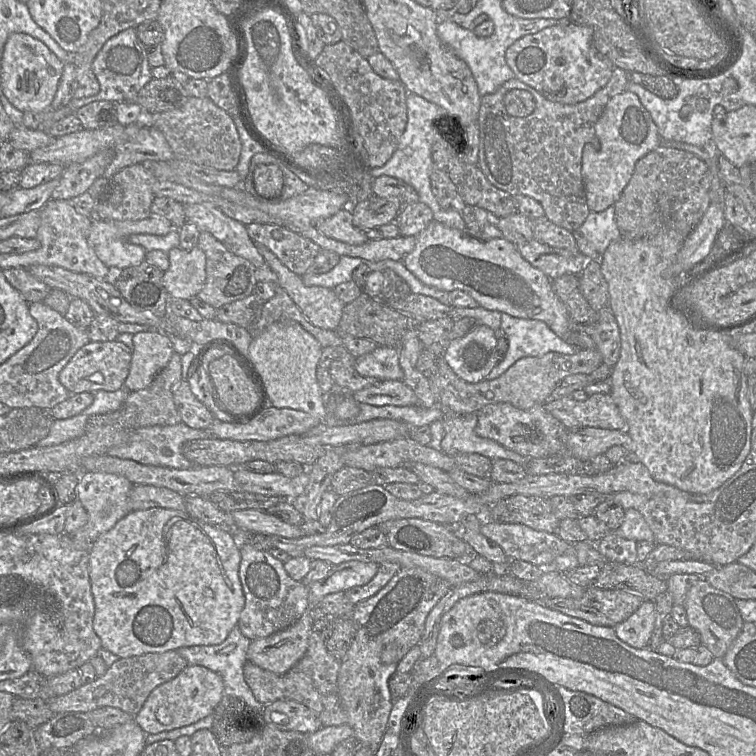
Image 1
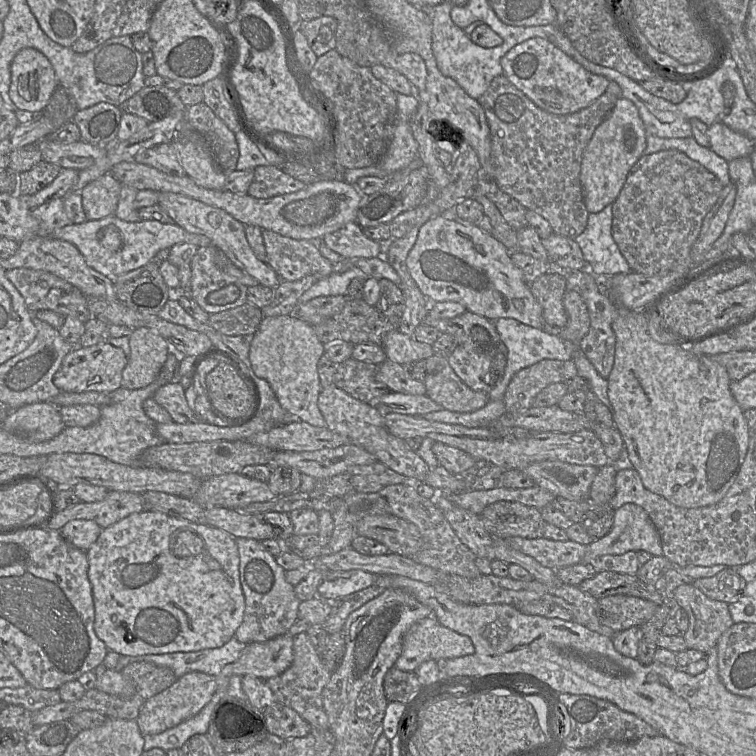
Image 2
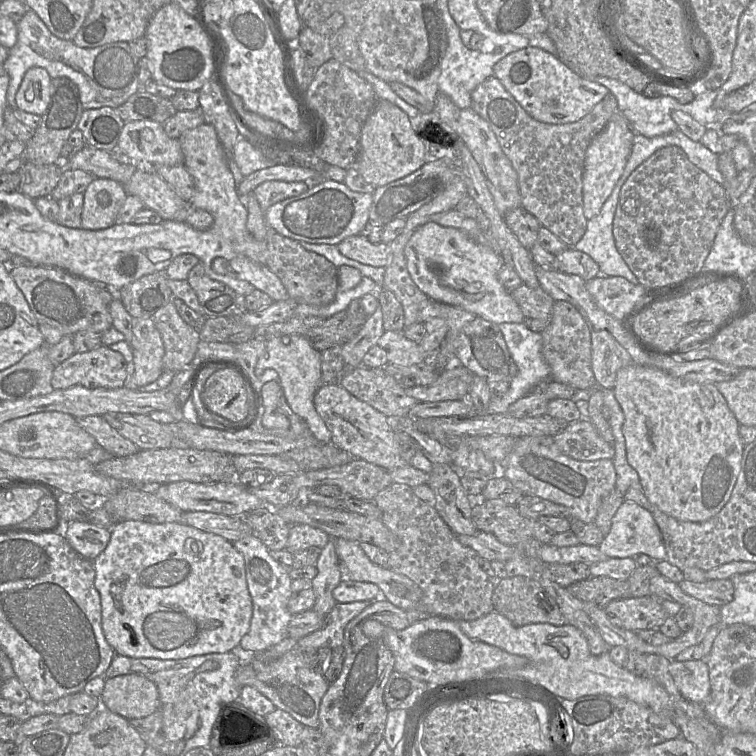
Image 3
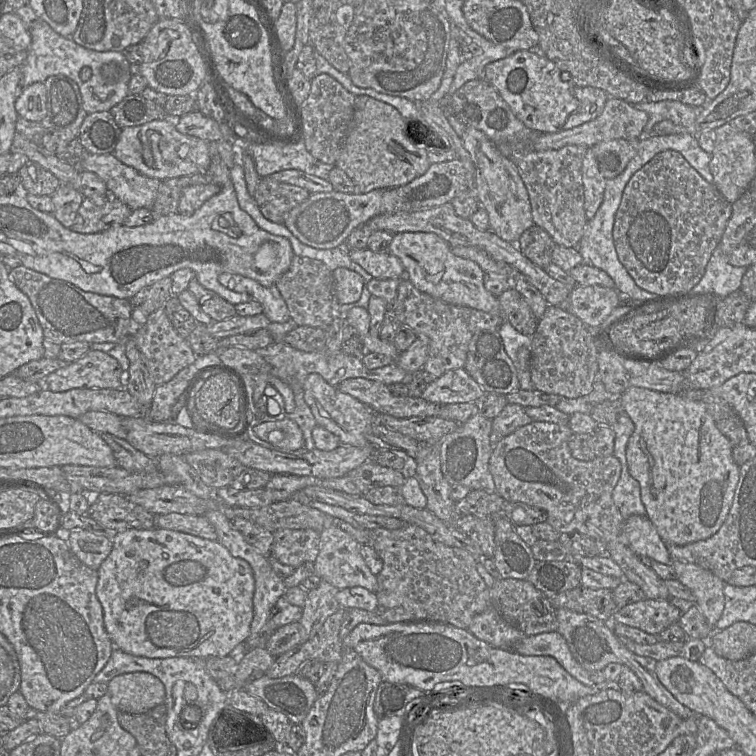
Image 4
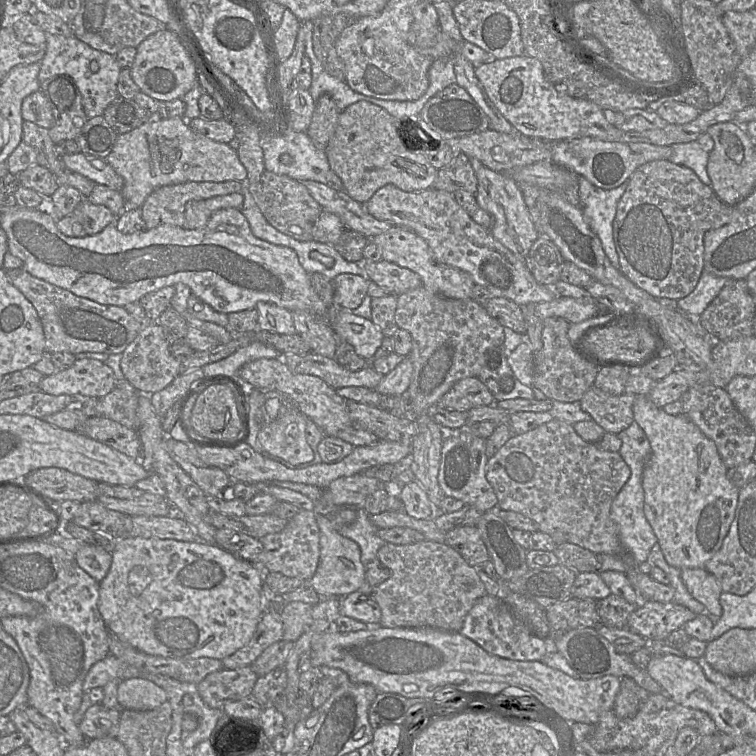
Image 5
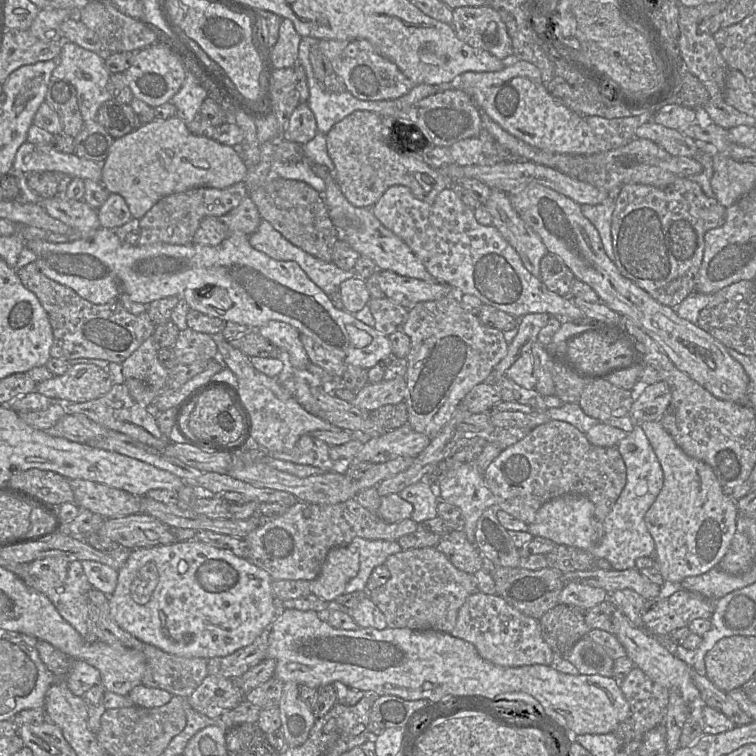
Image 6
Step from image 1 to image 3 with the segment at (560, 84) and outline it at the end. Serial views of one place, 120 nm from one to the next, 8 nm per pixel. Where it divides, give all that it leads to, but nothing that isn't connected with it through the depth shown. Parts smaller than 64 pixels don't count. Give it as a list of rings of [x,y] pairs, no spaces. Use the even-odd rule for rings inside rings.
[[[538,47],[506,55],[494,65],[493,75],[531,117],[551,124],[580,120],[609,93],[604,85],[579,76],[556,55]]]

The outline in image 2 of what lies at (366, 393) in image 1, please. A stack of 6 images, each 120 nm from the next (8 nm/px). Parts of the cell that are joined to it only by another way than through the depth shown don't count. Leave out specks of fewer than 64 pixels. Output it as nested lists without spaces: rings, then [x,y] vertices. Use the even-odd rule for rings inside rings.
[[[389,391],[369,403],[382,414],[400,413],[412,416],[423,416],[427,413],[444,409],[427,395],[411,395]]]

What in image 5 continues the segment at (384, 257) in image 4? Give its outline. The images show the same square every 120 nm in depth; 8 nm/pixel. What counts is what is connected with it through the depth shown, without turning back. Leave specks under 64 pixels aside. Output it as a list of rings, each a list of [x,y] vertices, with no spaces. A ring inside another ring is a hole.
[[[363,259],[361,267],[370,281],[395,296],[422,286],[419,275],[383,259],[377,262],[365,261]]]

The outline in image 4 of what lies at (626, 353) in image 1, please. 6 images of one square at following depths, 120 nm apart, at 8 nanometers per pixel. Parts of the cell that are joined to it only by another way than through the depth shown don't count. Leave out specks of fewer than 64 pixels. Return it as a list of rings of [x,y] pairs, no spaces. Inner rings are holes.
[[[629,387],[620,396],[623,411],[631,418],[635,425],[626,447],[628,471],[639,482],[641,499],[647,511],[647,517],[656,527],[658,534],[665,544],[683,546],[689,543],[705,540],[714,535],[724,523],[733,502],[736,487],[740,477],[740,467],[733,459],[733,445],[717,428],[713,416],[707,405],[701,400],[690,400],[680,393],[666,393],[642,387]]]

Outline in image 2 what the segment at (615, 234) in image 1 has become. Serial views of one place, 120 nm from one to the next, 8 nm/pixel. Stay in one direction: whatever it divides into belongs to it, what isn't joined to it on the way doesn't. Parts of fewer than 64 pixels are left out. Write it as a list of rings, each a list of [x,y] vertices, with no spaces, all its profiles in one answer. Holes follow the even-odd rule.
[[[613,203],[598,213],[589,213],[585,230],[574,239],[583,253],[589,271],[597,277],[632,272],[612,236],[612,207]]]

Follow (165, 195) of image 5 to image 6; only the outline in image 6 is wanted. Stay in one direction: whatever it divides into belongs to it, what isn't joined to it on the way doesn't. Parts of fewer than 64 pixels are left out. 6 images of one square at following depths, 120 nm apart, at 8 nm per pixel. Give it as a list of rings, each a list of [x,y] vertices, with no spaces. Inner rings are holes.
[[[243,181],[223,189],[194,188],[165,196],[139,220],[141,233],[137,245],[190,244],[203,218],[228,213],[236,208],[245,196],[247,189]]]

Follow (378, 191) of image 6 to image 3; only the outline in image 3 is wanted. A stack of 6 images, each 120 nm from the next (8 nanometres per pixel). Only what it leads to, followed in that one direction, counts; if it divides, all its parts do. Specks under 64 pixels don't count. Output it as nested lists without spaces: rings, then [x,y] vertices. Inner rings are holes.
[[[378,99],[362,127],[360,151],[354,167],[350,168],[355,168],[367,183],[380,187],[413,173],[426,162],[426,144],[413,130],[409,116],[395,104],[385,99]]]

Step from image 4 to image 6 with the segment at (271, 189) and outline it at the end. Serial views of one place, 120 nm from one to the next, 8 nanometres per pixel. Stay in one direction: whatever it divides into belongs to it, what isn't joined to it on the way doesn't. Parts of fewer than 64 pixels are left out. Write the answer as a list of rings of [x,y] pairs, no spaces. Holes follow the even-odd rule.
[[[272,175],[248,196],[256,205],[261,218],[271,223],[293,245],[320,260],[332,261],[339,231],[329,218],[322,194],[303,181]]]

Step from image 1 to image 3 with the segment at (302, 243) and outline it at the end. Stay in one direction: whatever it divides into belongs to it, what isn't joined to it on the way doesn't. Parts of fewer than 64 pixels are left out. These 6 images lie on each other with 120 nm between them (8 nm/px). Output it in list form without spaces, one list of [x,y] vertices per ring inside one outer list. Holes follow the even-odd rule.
[[[268,226],[266,266],[281,280],[289,298],[298,304],[324,306],[333,302],[338,290],[337,267],[324,256],[308,251],[301,243]]]

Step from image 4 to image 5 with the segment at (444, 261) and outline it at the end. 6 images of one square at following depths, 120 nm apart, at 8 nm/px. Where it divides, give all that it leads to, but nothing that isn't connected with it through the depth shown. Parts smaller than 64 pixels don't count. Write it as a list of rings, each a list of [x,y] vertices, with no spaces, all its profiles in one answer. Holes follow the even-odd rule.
[[[392,227],[388,231],[374,236],[371,241],[381,251],[383,260],[407,268],[419,275],[424,288],[447,298],[471,299],[475,283],[470,274],[461,269],[437,263],[427,242],[415,232],[401,227]]]

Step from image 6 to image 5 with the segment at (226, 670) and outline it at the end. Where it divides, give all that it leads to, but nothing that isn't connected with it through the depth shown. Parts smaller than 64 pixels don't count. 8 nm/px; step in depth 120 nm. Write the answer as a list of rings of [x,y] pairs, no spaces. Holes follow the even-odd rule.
[[[272,606],[262,616],[251,640],[222,661],[223,669],[234,670],[250,666],[272,644],[283,639],[283,622],[279,606]]]

